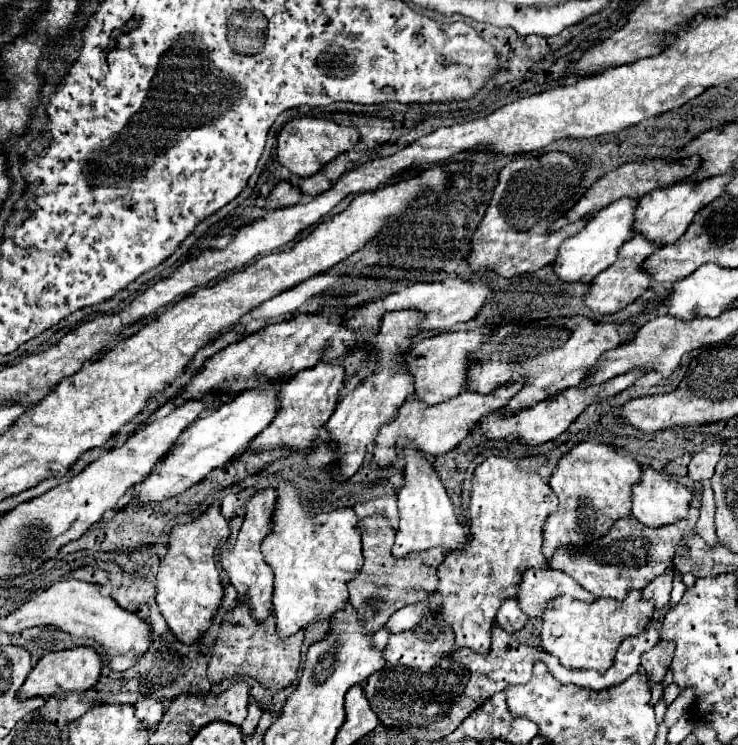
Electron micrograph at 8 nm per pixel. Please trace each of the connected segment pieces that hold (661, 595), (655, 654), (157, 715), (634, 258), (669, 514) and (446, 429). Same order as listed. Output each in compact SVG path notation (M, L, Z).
M662 574L656 576L644 590L642 590L642 598L644 600L654 600L656 608L664 608L670 600L670 590L672 590L672 574Z
M658 642L654 648L642 652L642 668L652 674L656 682L660 682L666 676L666 670L672 664L674 656L674 644L672 642Z
M146 694L146 696L140 696L138 702L134 704L136 708L136 716L142 720L144 726L148 728L154 728L160 720L162 720L162 712L164 712L164 706L158 698L154 698L152 694Z
M636 234L630 242L626 242L622 246L622 250L618 252L616 264L606 268L606 272L600 272L592 280L592 288L590 288L590 292L586 296L588 308L592 308L598 314L614 314L614 312L622 310L626 304L640 298L648 290L648 286L652 282L652 276L644 270L642 264L646 260L646 256L652 254L654 250L658 250L658 246L654 242L650 242L650 240L646 240L642 234Z
M644 468L642 478L632 488L632 516L638 518L646 526L664 526L672 524L678 518L684 518L688 514L688 502L692 494L686 486L682 486L678 480L674 480L666 472L658 472L654 468Z
M520 381L500 386L490 394L466 390L466 392L460 392L456 398L452 398L448 402L434 404L434 406L426 406L424 400L418 400L418 398L406 400L406 404L402 404L398 408L398 416L390 424L382 424L382 428L378 432L378 440L376 440L376 448L374 448L376 464L380 464L380 466L392 464L396 460L396 452L392 448L402 444L402 442L408 442L408 440L414 448L418 448L422 452L428 452L432 456L446 454L448 450L458 446L486 414L504 408L508 404L508 400L515 396L522 387L523 381Z

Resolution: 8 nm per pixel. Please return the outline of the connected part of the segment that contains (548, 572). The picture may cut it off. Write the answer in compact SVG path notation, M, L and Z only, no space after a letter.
M532 568L530 572L522 574L522 584L518 584L520 608L530 618L542 616L546 602L560 594L570 594L572 598L584 602L596 600L594 594L582 590L582 586L574 582L568 574L552 568Z

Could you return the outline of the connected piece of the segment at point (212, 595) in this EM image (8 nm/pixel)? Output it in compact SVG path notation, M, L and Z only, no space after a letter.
M220 504L208 506L198 518L188 524L178 524L170 532L166 556L160 558L156 576L156 602L166 624L174 636L192 644L208 626L222 600L220 574L214 562L216 548L230 536L228 518L222 514Z

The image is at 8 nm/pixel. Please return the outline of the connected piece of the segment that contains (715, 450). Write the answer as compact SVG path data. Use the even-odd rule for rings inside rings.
M720 442L706 446L702 452L696 452L688 464L688 476L692 478L692 482L704 482L712 478L718 458L720 458Z

